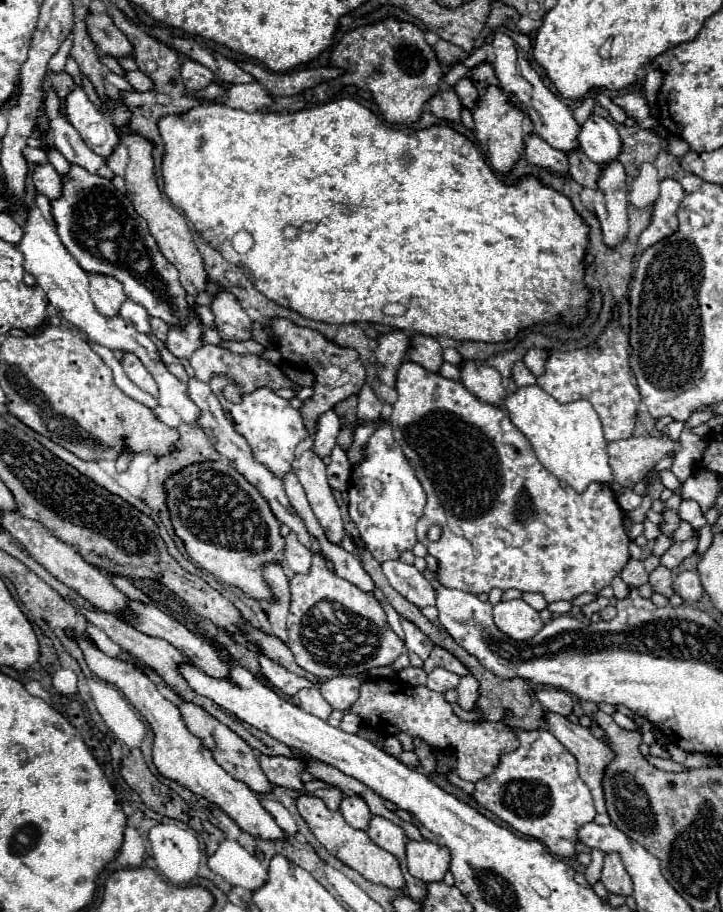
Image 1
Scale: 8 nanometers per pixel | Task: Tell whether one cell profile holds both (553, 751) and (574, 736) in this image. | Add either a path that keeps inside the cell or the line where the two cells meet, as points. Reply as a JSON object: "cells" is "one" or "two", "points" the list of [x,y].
{"cells":"two","points":[[545,728],[577,759],[579,776],[589,787],[594,800],[595,810],[598,813]]}

